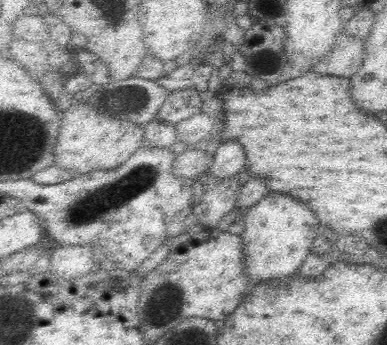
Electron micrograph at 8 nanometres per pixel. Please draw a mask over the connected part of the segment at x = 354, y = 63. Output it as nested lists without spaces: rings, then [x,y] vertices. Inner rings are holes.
[[[341,32],[330,50],[323,66],[328,66],[332,76],[350,78],[364,62],[364,40]],[[330,62],[330,64],[328,64]]]

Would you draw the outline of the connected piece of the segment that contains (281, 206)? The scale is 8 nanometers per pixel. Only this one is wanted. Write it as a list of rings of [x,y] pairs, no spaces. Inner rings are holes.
[[[268,194],[256,206],[244,210],[240,219],[240,239],[244,251],[244,273],[253,282],[281,281],[296,272],[311,251],[312,242],[320,234],[316,214],[288,194]]]

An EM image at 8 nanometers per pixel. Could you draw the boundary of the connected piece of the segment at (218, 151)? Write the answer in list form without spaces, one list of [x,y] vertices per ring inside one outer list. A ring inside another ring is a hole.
[[[230,140],[230,142],[224,142],[222,146],[211,146],[213,164],[208,168],[208,175],[217,179],[241,175],[238,172],[240,172],[240,168],[246,162],[246,152],[240,146],[240,142]]]

